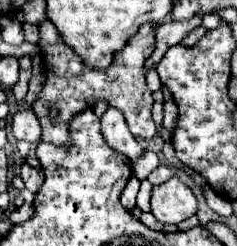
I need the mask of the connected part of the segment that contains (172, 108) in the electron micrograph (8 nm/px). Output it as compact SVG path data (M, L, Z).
M164 101L164 127L166 129L174 129L176 125L176 119L178 119L178 107L174 101Z

